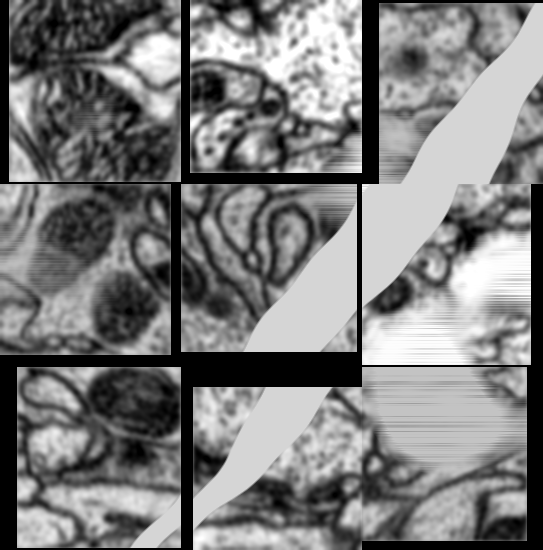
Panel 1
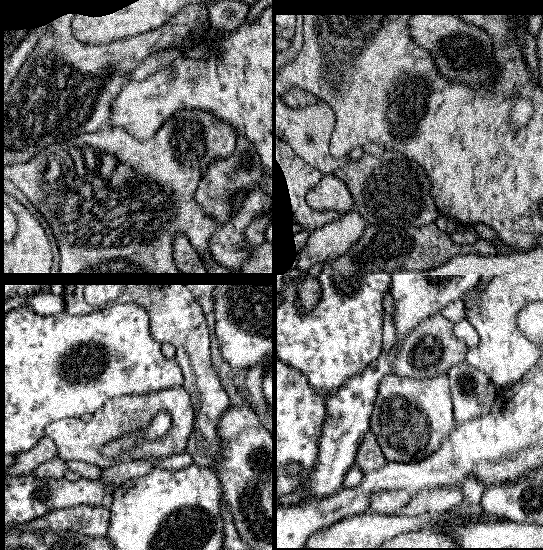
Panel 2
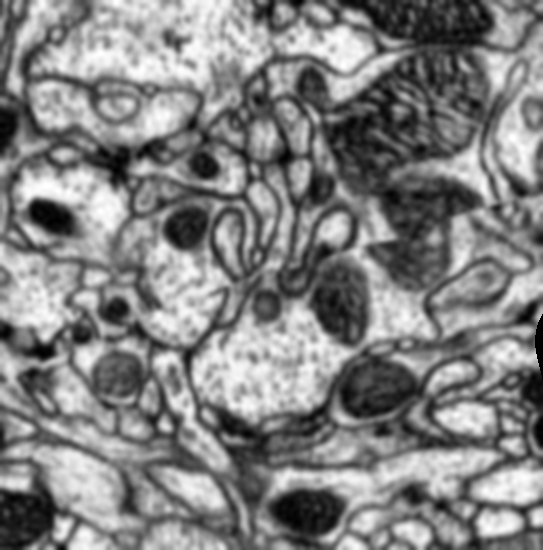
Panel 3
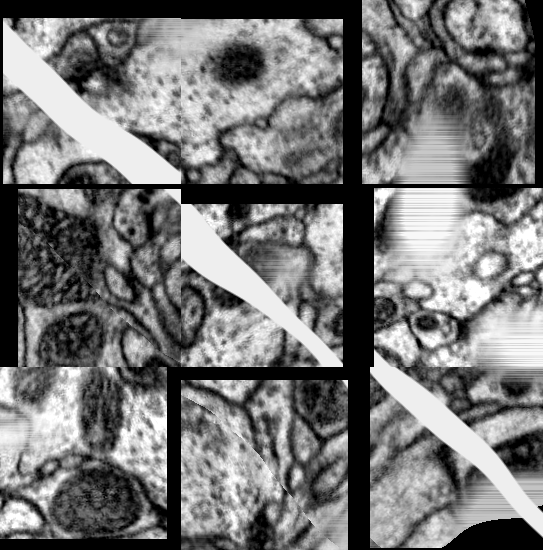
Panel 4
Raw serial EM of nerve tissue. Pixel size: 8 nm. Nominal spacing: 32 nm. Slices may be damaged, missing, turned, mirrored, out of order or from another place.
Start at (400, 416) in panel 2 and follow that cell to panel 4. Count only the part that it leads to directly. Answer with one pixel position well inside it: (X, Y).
(335, 387)

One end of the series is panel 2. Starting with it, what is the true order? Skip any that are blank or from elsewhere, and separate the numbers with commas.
2, 4, 1, 3

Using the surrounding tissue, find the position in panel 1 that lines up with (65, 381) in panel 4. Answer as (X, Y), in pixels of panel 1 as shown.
(85, 282)

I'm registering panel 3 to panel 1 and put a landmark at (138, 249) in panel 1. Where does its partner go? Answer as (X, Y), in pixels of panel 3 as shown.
(350, 227)

